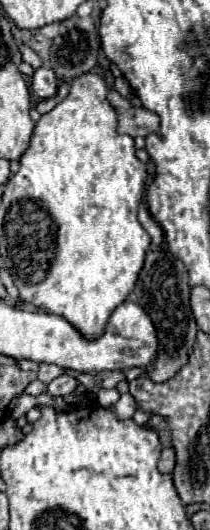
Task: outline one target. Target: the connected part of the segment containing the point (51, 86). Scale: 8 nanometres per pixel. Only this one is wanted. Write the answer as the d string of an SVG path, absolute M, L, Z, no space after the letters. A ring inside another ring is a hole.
M41 66L35 70L33 74L33 82L31 82L33 94L39 98L51 98L57 94L59 88L59 80L55 76L55 70L49 66Z

